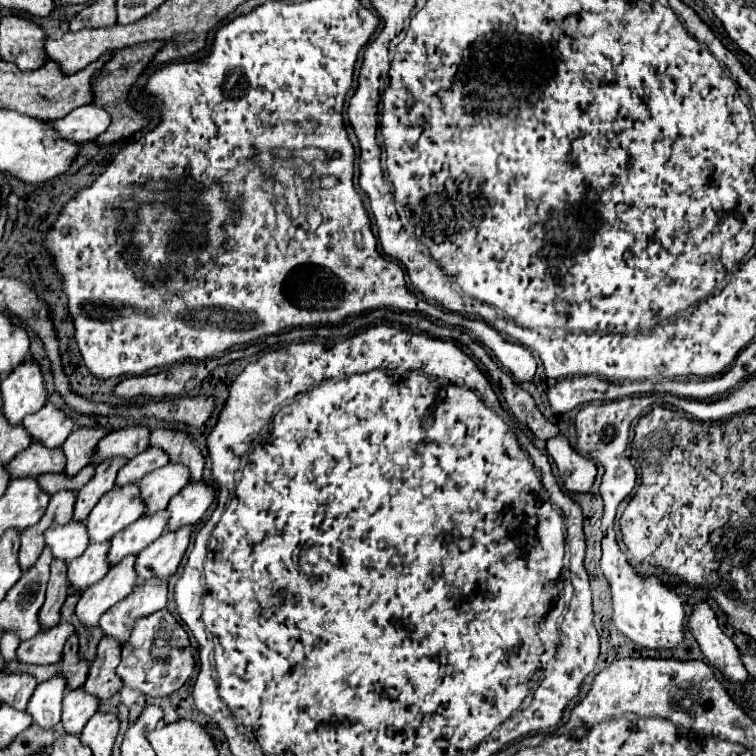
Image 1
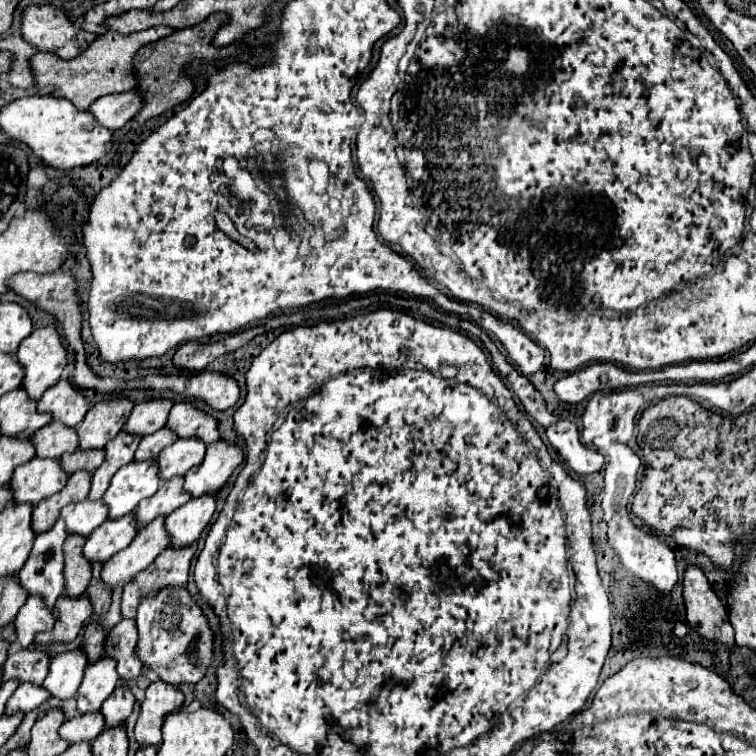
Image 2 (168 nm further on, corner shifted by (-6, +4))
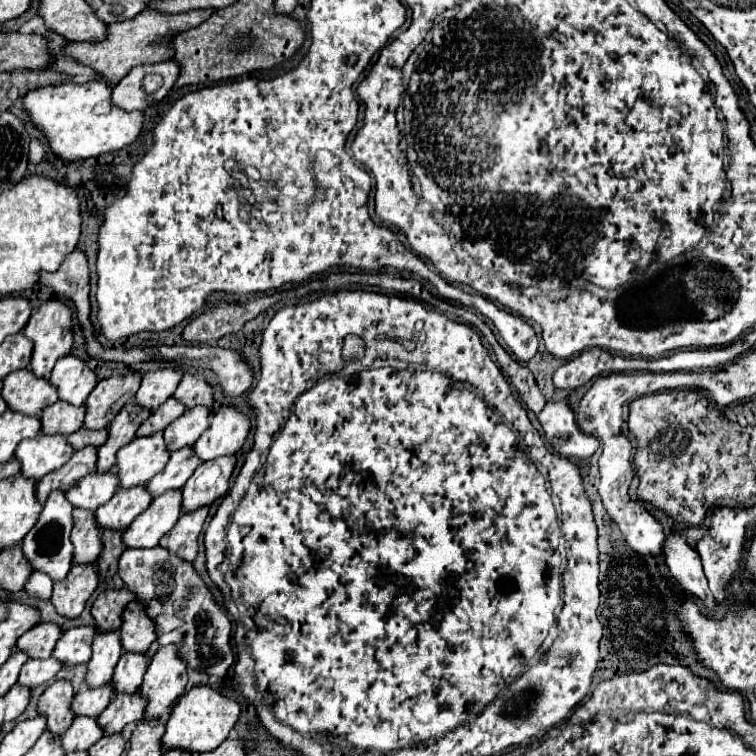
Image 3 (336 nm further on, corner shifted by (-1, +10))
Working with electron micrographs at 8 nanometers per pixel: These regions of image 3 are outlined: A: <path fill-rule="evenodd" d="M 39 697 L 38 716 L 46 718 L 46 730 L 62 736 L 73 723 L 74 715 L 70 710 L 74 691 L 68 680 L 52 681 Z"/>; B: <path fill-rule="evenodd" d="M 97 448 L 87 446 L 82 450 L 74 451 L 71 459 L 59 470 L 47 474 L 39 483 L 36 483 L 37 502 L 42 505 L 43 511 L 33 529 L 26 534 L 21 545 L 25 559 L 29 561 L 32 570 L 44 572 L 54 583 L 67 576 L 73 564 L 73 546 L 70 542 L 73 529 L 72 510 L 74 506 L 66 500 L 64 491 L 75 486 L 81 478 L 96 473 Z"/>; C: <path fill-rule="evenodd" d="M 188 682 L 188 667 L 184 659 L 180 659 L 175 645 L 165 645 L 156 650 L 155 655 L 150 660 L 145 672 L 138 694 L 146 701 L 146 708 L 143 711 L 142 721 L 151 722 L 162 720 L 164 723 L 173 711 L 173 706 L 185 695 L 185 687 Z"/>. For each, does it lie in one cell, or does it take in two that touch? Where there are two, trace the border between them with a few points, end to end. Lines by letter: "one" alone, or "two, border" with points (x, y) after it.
A: one
B: two, border (63, 491), (60, 488), (56, 488), (46, 498), (44, 505)
C: one

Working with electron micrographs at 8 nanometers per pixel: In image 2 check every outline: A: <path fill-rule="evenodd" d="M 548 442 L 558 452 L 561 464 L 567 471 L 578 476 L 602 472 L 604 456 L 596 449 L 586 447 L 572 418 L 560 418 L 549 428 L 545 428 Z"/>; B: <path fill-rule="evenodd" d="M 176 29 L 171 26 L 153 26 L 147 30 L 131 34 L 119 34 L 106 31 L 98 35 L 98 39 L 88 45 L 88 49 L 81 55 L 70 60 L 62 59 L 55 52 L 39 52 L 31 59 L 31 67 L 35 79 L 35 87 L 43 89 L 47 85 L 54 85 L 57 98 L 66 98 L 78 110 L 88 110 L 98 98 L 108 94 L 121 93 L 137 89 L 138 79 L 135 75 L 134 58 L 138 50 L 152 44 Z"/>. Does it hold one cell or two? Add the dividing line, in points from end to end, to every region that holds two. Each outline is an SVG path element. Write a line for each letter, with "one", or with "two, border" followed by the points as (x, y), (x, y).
A: one
B: one

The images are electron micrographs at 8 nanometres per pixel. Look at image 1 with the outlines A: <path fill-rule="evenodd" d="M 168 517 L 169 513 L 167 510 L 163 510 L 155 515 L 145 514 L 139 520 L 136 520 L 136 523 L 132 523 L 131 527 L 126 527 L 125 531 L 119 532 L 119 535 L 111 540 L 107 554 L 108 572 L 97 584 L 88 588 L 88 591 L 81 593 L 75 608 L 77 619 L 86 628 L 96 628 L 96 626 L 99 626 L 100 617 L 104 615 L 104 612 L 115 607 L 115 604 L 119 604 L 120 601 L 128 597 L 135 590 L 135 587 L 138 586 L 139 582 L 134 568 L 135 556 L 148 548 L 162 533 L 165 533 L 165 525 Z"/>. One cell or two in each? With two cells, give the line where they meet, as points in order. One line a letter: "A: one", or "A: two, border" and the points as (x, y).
A: two, border (134, 557), (130, 554), (127, 555), (119, 563), (109, 567)

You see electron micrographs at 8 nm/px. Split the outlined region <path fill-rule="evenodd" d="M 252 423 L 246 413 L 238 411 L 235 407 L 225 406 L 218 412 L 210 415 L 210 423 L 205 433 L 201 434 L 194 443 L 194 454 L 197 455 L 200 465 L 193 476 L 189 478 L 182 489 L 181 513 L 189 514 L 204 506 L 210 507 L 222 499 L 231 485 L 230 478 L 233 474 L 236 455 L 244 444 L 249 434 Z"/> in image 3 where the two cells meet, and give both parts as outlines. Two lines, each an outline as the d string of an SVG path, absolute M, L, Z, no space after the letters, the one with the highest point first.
M231 406L220 408L210 415L209 427L192 446L199 463L237 455L246 443L251 427L245 412Z
M236 455L202 462L182 489L181 513L189 514L222 499L231 485Z

